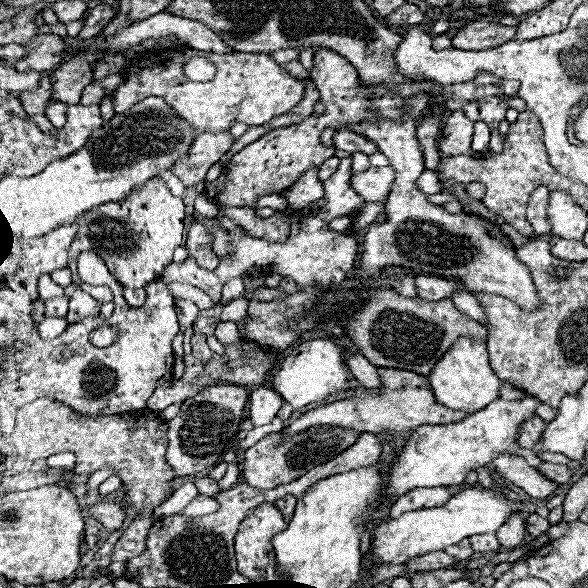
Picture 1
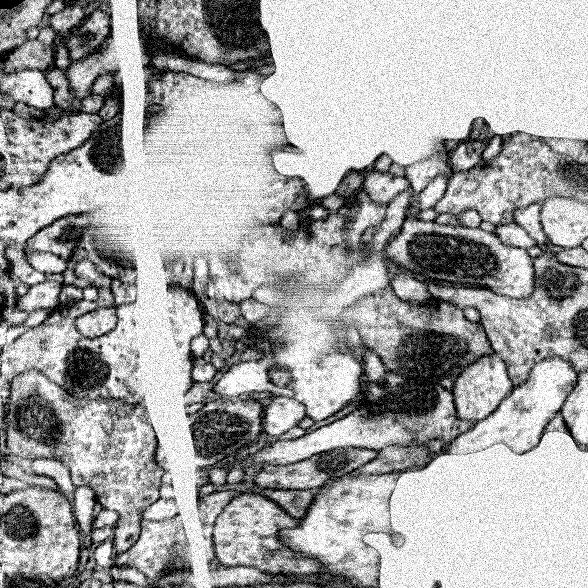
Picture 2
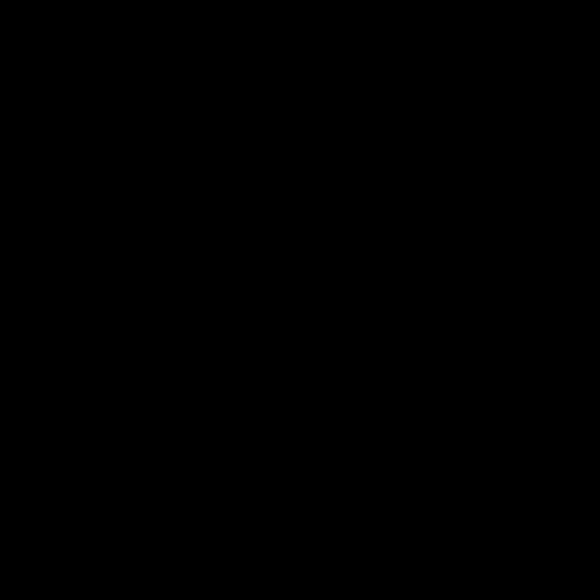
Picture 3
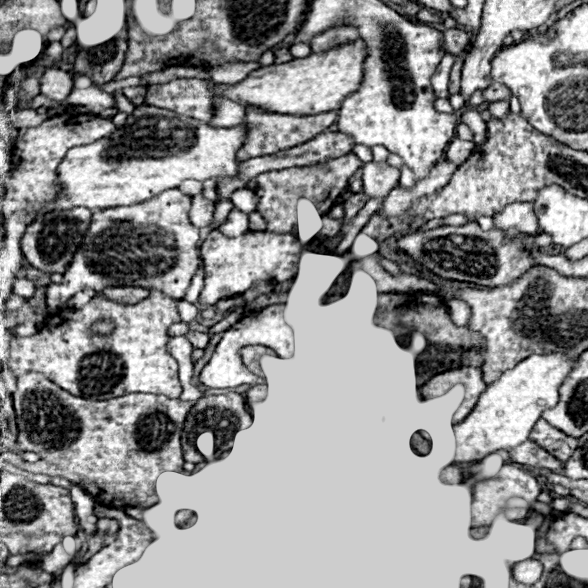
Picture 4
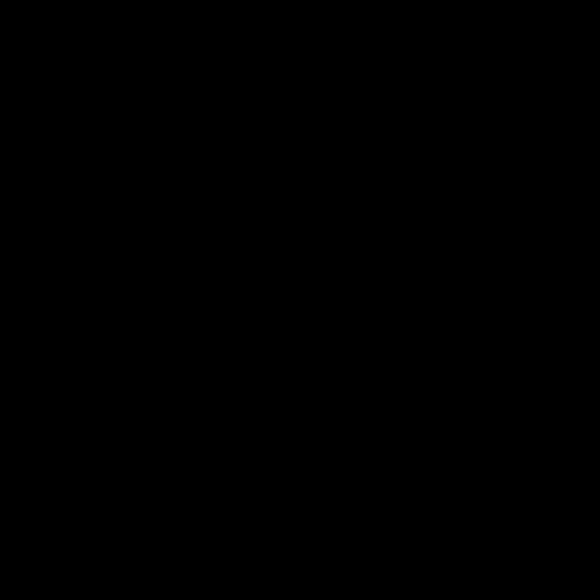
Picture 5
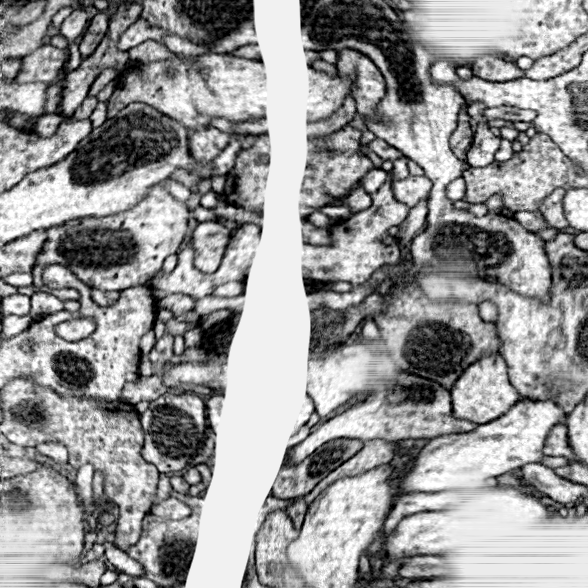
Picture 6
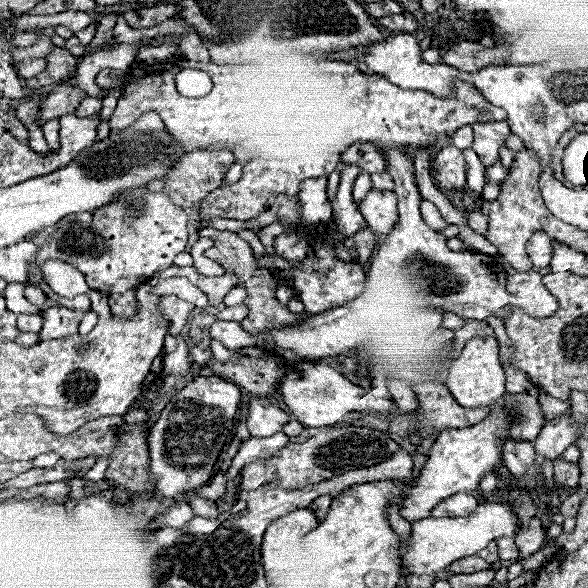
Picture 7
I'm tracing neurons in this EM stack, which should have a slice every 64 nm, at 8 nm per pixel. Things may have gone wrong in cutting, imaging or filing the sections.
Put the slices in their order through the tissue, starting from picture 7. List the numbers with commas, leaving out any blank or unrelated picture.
7, 1, 6, 2, 4

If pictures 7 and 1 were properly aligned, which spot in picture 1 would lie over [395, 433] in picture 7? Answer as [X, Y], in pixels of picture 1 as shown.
[362, 424]

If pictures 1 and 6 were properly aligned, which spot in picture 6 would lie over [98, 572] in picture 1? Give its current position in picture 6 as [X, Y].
[99, 560]

